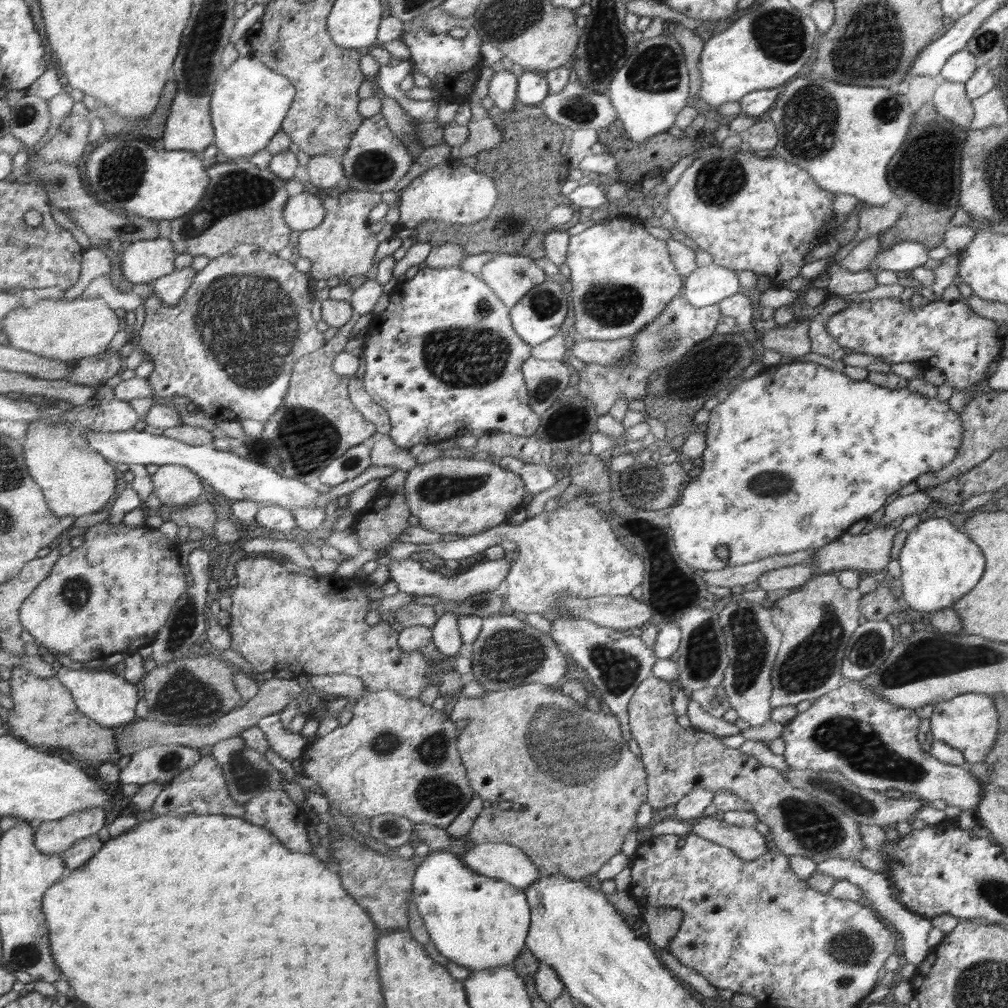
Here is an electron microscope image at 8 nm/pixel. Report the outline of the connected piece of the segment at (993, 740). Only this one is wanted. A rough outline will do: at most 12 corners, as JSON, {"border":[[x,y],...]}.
{"border":[[965,693],[933,706],[933,738],[968,767],[997,744],[993,698]]}

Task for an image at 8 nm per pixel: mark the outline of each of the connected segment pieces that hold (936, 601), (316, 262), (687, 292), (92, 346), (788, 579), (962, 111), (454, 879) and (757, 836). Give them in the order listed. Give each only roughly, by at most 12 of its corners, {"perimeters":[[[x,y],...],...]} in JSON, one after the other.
{"perimeters":[[[942,517],[908,530],[902,598],[930,613],[980,582],[978,544]],[[351,187],[295,251],[315,280],[366,276],[380,193]],[[712,263],[685,277],[695,307],[741,292],[735,270]],[[102,297],[48,299],[5,320],[8,344],[48,358],[107,352],[124,328]],[[809,564],[778,568],[762,574],[758,586],[767,592],[796,589],[812,579]],[[938,80],[938,114],[969,132],[974,111],[965,84]],[[450,851],[412,898],[439,952],[472,972],[512,965],[524,891]],[[719,816],[696,819],[692,834],[729,847],[746,861],[769,852],[753,826]]]}

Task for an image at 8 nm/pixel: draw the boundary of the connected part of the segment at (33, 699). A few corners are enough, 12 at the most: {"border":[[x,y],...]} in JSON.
{"border":[[12,670],[12,734],[78,764],[123,755],[58,676]]}

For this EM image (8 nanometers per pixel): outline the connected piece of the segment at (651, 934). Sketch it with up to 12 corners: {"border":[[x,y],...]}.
{"border":[[640,906],[648,940],[658,950],[681,927],[683,913],[662,906]]}

